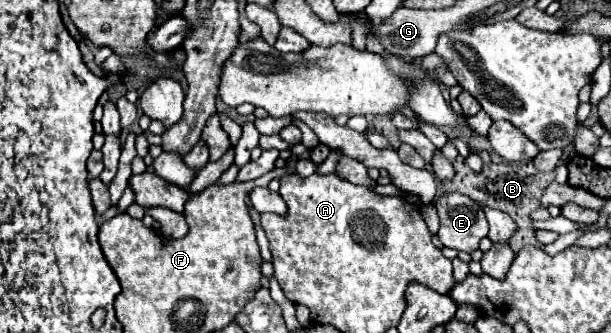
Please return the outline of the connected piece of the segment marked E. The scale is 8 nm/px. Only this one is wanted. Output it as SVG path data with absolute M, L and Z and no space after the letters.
M442 194L434 206L440 216L438 238L444 246L474 252L480 240L488 236L488 222L482 206L466 194Z

